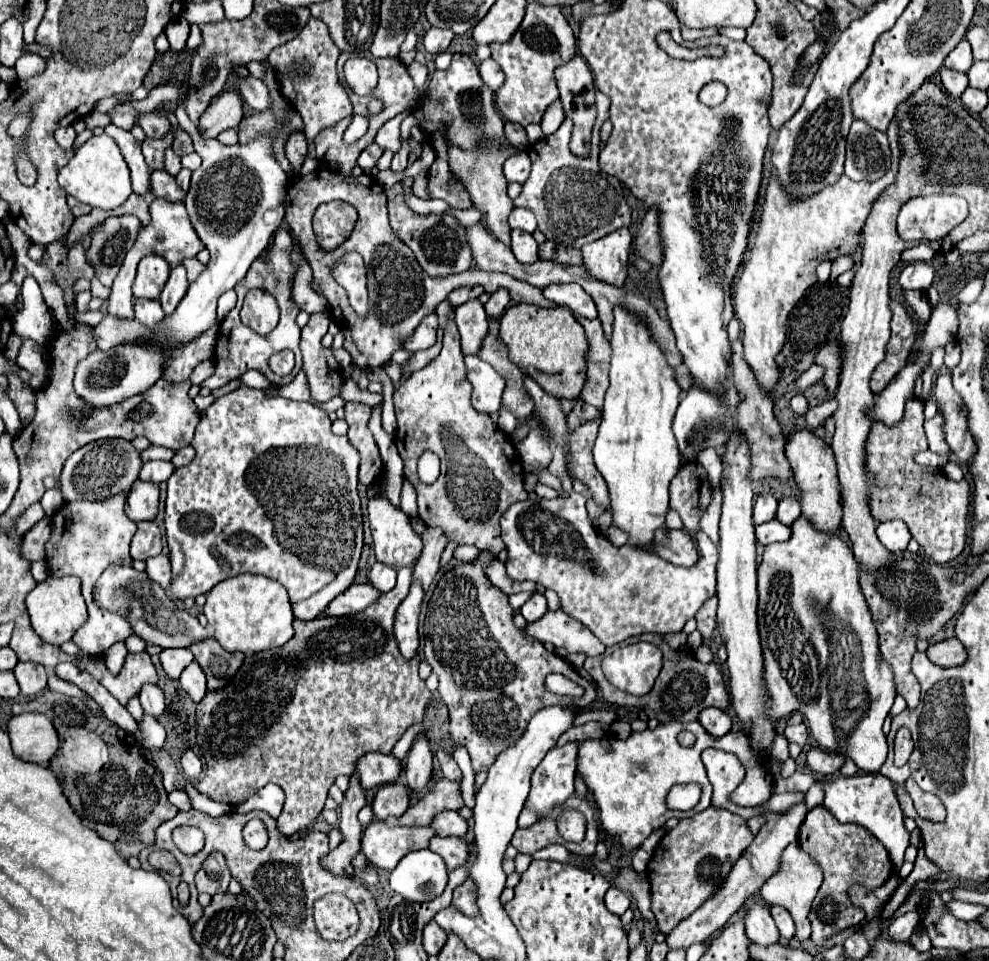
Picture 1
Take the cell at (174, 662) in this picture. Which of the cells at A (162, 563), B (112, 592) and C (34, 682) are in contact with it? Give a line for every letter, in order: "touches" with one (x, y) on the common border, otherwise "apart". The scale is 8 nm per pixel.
A: apart
B: touches (175, 647)
C: apart

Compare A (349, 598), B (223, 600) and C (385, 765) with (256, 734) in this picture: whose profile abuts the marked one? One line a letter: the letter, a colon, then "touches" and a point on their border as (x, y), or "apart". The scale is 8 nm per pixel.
A: touches (352, 613)
B: touches (277, 646)
C: touches (367, 754)

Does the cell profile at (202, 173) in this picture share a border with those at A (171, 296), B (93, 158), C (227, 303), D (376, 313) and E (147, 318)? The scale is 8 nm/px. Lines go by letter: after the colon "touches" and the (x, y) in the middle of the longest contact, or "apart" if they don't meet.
A: touches (180, 300)
B: apart
C: touches (217, 302)
D: touches (284, 199)
E: touches (156, 325)

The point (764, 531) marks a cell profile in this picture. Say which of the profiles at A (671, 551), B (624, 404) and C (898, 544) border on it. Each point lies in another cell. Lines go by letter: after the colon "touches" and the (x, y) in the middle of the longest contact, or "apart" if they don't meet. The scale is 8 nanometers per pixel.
A: apart
B: apart
C: apart

